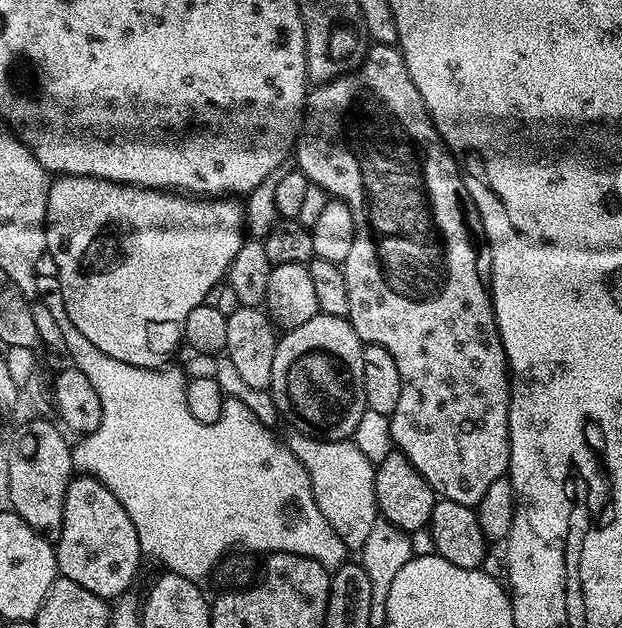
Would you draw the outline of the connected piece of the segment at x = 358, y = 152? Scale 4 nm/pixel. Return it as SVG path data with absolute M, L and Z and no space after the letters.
M373 43L364 55L364 61L355 72L348 72L324 84L315 85L309 91L304 102L304 122L300 129L300 139L294 149L295 167L306 174L309 185L328 192L329 197L338 199L350 210L354 218L354 242L350 246L350 254L345 258L344 271L346 290L348 291L349 312L346 319L351 322L352 329L365 345L377 344L390 352L401 375L401 397L397 408L391 414L389 430L390 440L408 461L426 478L426 482L435 490L437 497L475 506L486 494L486 490L494 481L507 473L510 458L510 426L508 411L510 402L514 402L515 375L510 367L510 358L500 341L500 331L496 329L496 312L492 308L492 252L484 238L482 218L470 198L470 190L466 190L464 175L455 156L444 145L444 139L438 134L426 106L422 102L422 94L418 94L418 86L410 78L406 70L406 62L402 58L396 44Z

